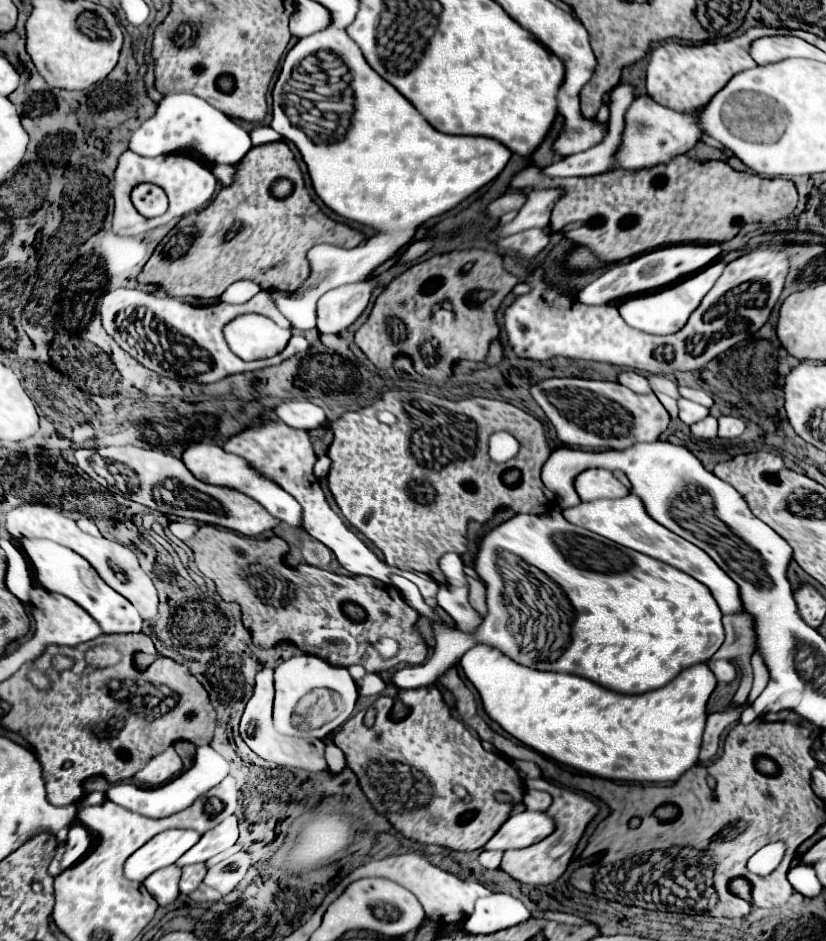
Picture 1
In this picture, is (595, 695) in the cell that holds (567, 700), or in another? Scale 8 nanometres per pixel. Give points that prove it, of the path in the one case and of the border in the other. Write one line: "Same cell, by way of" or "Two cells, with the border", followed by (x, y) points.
Same cell, by way of (581, 700)

